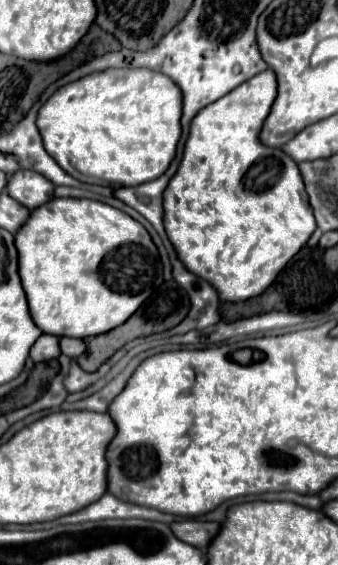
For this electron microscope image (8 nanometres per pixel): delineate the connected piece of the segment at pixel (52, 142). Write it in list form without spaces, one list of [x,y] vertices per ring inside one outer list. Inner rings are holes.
[[[108,68],[104,72],[88,74],[50,96],[38,112],[38,128],[46,152],[50,152],[70,176],[86,184],[120,188],[154,180],[168,170],[182,134],[180,116],[182,92],[168,76],[148,68]]]

